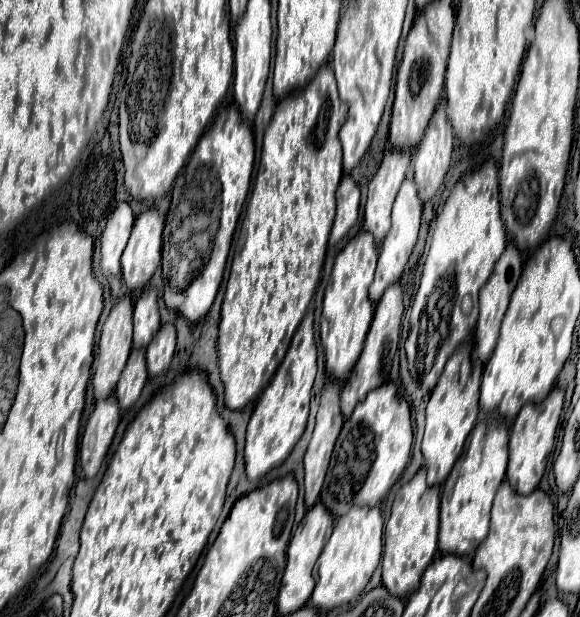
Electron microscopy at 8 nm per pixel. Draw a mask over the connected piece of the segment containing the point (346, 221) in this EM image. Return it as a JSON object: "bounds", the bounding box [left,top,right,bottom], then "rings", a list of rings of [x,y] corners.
{"bounds":[329,176,359,246],"rings":[[[343,176],[341,184],[337,188],[337,216],[331,228],[329,246],[335,246],[349,228],[357,222],[359,216],[359,186],[353,182],[351,176]]]}

